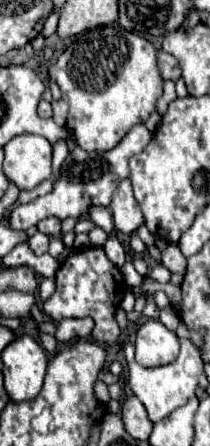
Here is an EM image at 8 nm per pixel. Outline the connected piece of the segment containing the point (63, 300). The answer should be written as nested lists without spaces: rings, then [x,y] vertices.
[[[85,247],[73,251],[65,263],[59,265],[55,275],[55,293],[45,301],[45,315],[49,319],[65,319],[65,317],[93,317],[95,329],[93,339],[99,343],[115,343],[117,341],[117,321],[115,309],[123,297],[123,279],[117,267],[107,259],[101,247]]]

